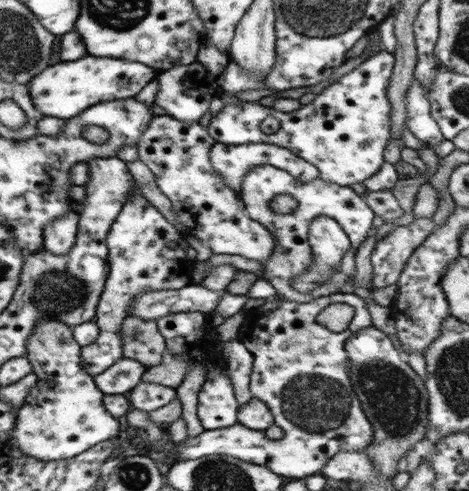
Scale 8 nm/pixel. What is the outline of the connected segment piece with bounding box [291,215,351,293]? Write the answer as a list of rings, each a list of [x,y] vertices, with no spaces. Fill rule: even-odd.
[[[318,215],[309,224],[309,243],[313,252],[313,265],[291,280],[300,293],[323,283],[350,248],[350,239],[344,229],[326,215]]]

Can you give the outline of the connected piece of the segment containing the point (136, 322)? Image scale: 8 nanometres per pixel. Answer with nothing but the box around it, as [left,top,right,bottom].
[120,315,166,368]

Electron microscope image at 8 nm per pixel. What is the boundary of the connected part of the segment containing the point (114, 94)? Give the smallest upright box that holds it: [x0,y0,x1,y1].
[28,56,157,119]

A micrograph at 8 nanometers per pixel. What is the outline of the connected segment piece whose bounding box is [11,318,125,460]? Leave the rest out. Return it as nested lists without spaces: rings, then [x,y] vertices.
[[[40,318],[32,334],[26,341],[26,358],[32,366],[32,373],[37,378],[35,387],[24,400],[24,405],[17,412],[13,426],[13,439],[17,450],[36,460],[64,460],[73,458],[95,444],[109,440],[120,434],[125,427],[123,419],[114,418],[106,411],[103,394],[90,374],[80,364],[81,346],[73,338],[72,330],[67,324],[54,318]]]

